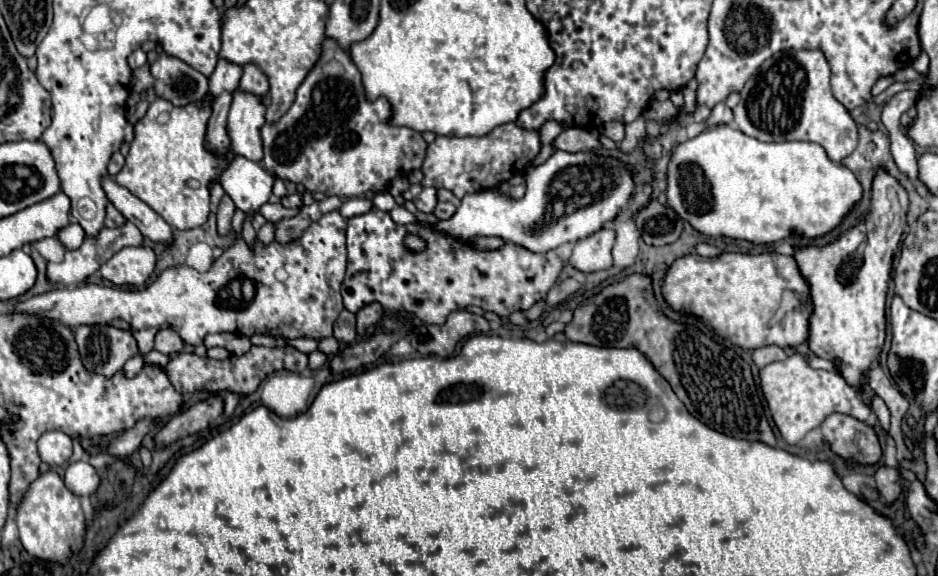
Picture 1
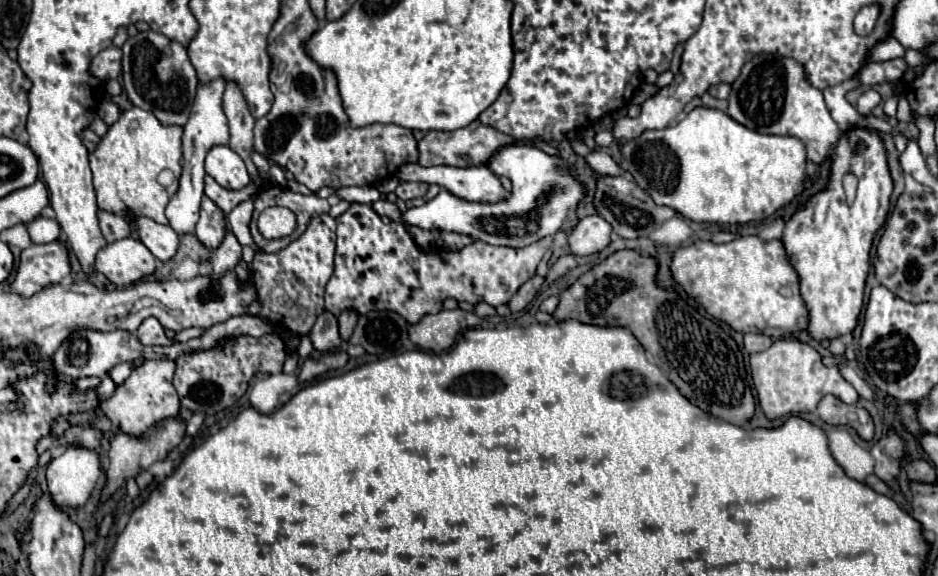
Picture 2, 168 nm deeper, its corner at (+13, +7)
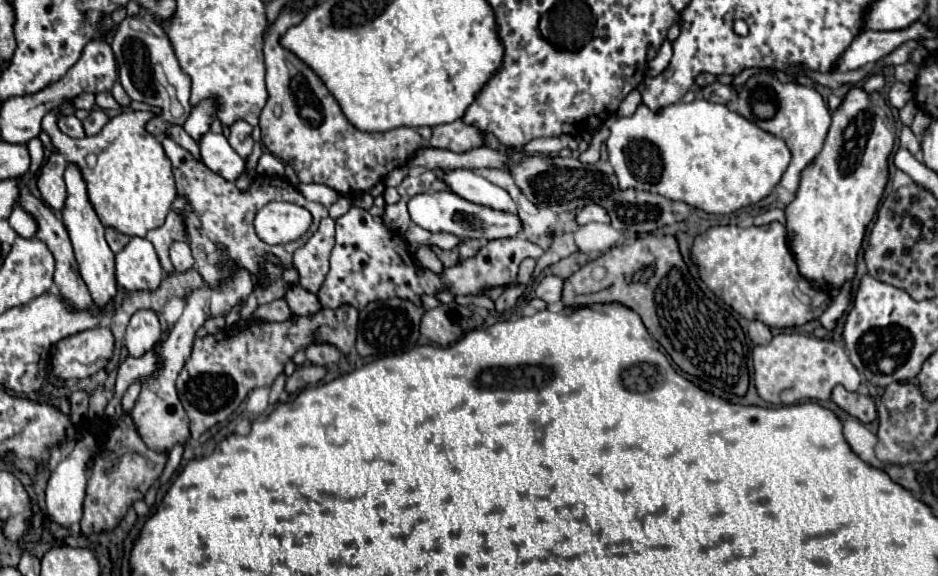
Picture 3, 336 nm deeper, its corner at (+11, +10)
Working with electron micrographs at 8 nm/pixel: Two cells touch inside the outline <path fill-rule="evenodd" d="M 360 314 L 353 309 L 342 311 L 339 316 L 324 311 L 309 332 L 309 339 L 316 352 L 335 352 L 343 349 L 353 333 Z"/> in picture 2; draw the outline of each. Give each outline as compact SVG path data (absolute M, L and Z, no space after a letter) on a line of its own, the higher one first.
M353 309L342 311L338 316L339 333L343 344L347 344L349 338L351 338L351 334L358 323L359 317L360 314Z
M330 311L319 314L308 337L316 352L335 352L344 347L339 333L338 316Z

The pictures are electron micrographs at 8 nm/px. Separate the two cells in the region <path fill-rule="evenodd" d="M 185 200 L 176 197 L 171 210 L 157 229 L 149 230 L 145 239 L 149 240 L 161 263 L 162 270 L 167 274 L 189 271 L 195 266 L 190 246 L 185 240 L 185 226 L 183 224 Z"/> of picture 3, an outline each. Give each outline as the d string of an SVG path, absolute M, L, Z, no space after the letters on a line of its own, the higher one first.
M176 197L171 210L165 216L165 220L161 223L161 226L157 229L149 230L148 234L144 236L146 240L149 240L153 244L162 270L167 274L176 272L170 260L170 246L173 245L173 242L182 242L181 240L185 240L185 226L182 218L184 215L184 204L185 200L183 197Z
M173 242L169 250L170 260L176 272L189 271L195 266L194 258L187 242Z

